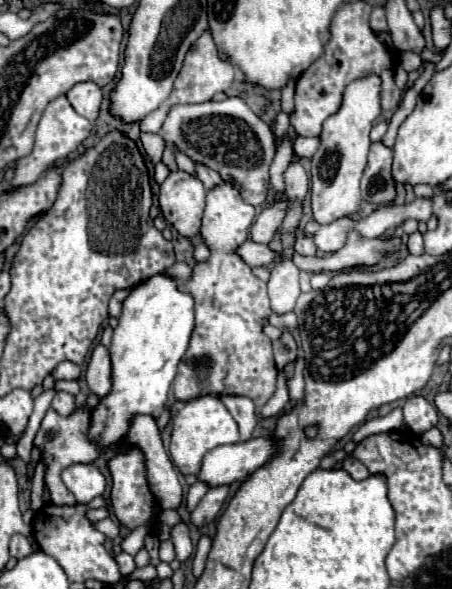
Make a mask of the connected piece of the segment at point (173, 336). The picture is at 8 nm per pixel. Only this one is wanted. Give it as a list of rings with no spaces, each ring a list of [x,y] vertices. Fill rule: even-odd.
[[[157,274],[135,286],[123,302],[123,314],[109,346],[111,392],[91,408],[89,436],[103,448],[121,444],[135,416],[155,414],[165,406],[177,364],[193,332],[193,298],[179,292],[177,284],[175,278]]]

